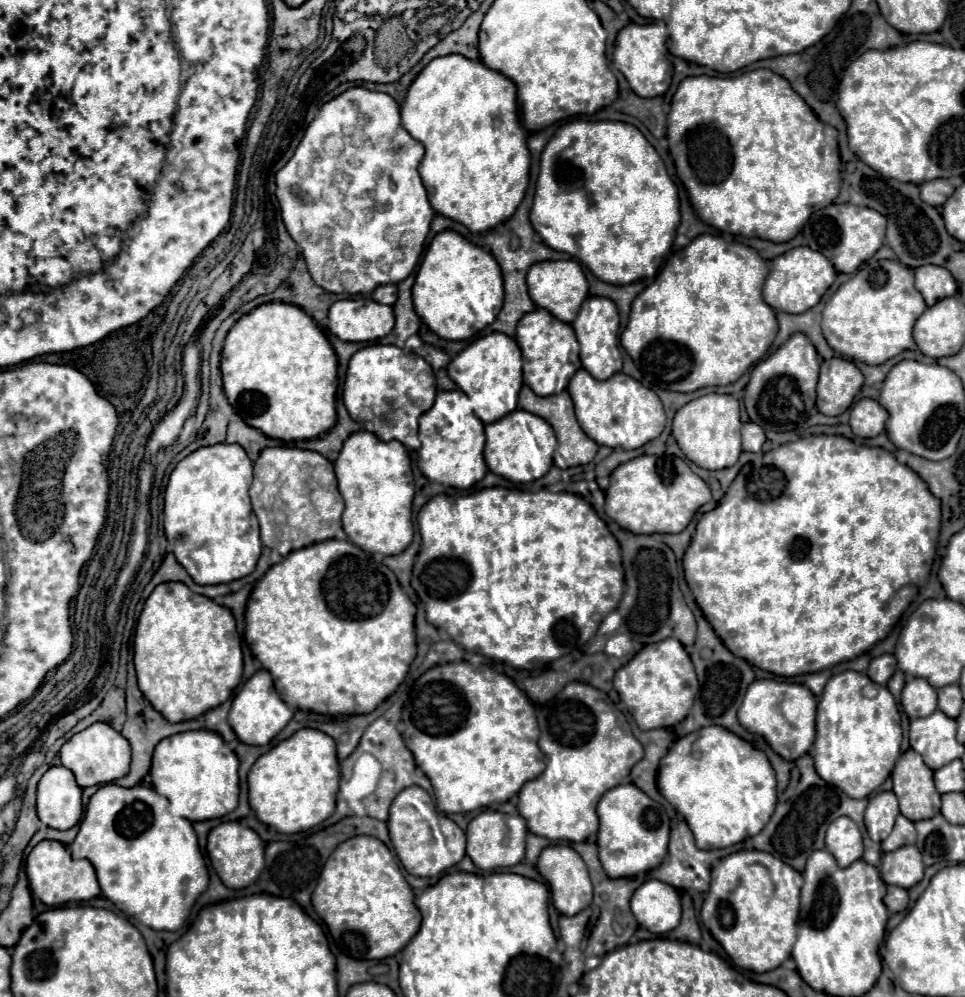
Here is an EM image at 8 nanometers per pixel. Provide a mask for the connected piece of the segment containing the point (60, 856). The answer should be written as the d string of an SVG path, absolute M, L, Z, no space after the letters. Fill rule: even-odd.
M42 841L26 857L26 875L32 887L32 893L50 907L58 907L70 901L88 901L100 895L100 885L92 863L86 859L72 859L70 849L58 841Z

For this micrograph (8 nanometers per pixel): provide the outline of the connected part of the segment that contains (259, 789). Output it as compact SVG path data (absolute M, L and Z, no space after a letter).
M298 729L292 737L280 741L276 747L272 747L268 753L256 759L248 773L248 799L250 807L256 811L258 819L274 827L280 833L300 833L316 827L324 819L328 819L334 813L336 807L336 793L340 787L340 767L336 757L336 743L330 735L318 729Z

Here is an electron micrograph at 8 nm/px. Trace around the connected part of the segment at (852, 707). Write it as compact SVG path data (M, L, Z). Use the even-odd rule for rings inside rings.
M842 671L828 679L816 713L816 741L810 749L816 773L826 783L842 789L852 799L868 797L892 773L900 755L900 743L900 713L884 685L876 685L866 673L856 671ZM864 689L878 693L866 697Z

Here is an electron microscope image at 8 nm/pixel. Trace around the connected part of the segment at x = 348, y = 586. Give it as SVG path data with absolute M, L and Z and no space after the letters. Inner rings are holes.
M326 539L302 549L292 551L284 557L282 563L272 565L264 577L256 583L254 591L248 597L246 605L246 631L244 639L250 645L254 657L262 663L264 669L270 671L274 679L274 689L282 697L282 701L294 709L308 709L324 715L360 715L360 713L372 713L388 695L396 691L396 687L404 681L408 667L416 655L416 631L414 631L414 615L416 605L410 601L410 597L404 597L404 591L396 579L396 575L380 561L376 561L370 553L362 551L348 539Z

